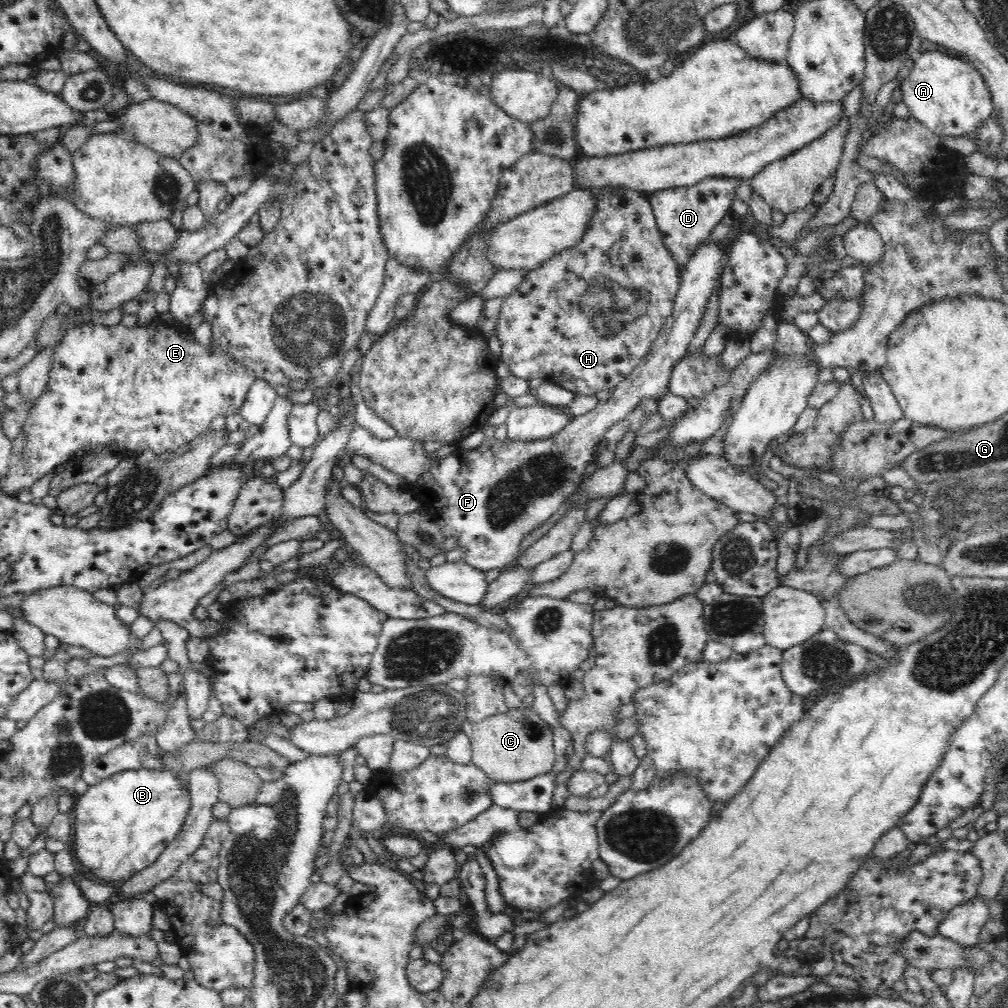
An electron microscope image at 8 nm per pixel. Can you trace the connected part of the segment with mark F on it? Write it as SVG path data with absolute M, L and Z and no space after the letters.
M732 242L724 248L720 248L720 243L700 245L685 264L672 314L665 320L662 332L643 362L611 390L608 400L598 401L594 409L574 417L566 428L554 436L532 441L510 437L500 441L488 437L478 448L457 448L445 458L438 459L434 453L424 450L424 441L398 435L380 440L356 424L344 452L356 451L374 464L401 476L407 490L421 502L444 535L457 536L457 546L466 548L462 560L470 566L486 572L504 570L516 564L521 554L520 542L535 528L546 524L546 520L576 494L580 482L586 478L586 467L594 461L596 446L604 440L610 428L628 416L640 401L660 400L668 393L670 373L686 355L704 316L708 298L729 259Z

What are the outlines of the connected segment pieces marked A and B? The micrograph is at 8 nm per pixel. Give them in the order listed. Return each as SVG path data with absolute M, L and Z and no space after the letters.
M935 47L922 50L900 88L911 116L940 136L972 138L979 124L994 111L992 95L982 73L969 61L952 57Z
M146 769L128 770L117 773L101 784L87 786L85 793L75 796L74 816L74 859L80 869L90 876L98 878L104 884L116 884L127 881L154 864L166 846L179 835L186 815L191 807L191 795L188 789L180 785L176 774L148 771Z

